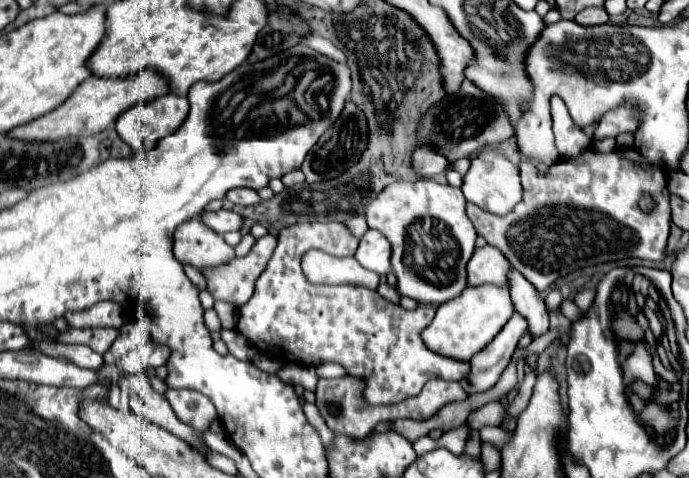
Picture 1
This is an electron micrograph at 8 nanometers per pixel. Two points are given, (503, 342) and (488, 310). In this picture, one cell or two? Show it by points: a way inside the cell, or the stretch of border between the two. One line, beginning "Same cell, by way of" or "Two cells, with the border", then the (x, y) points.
Two cells, with the border (470, 361), (471, 358), (475, 357), (475, 354), (483, 350), (499, 334), (503, 326), (507, 324), (516, 311)

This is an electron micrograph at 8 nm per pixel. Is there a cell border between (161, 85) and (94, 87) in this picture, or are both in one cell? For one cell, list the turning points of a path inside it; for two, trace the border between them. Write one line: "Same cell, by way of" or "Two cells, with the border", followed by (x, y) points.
Same cell, by way of (127, 83)

